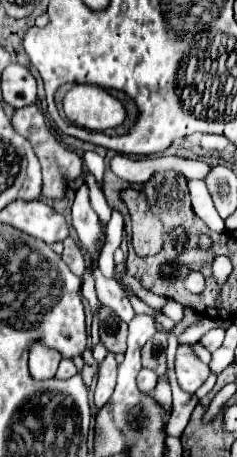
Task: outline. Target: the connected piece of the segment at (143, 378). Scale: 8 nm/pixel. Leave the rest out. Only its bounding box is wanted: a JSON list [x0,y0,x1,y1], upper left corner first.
[137,369,157,393]

